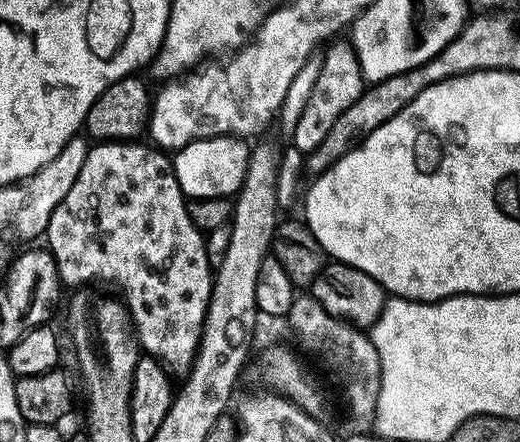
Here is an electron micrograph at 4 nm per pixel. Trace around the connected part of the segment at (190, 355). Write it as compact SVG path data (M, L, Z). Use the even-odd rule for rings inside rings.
M104 141L91 144L88 159L84 159L84 167L80 167L80 175L76 175L76 183L72 183L72 191L68 191L68 195L64 195L64 199L60 199L60 207L56 207L56 211L52 211L52 219L46 228L44 241L51 255L56 259L56 267L63 286L86 287L89 286L86 285L89 281L107 281L108 284L115 285L122 292L120 297L129 312L133 328L136 330L136 340L141 352L161 361L167 373L185 375L190 372L190 367L194 364L194 356L198 354L198 345L202 342L202 325L206 322L208 303L214 287L214 269L208 259L205 236L190 218L188 198L182 192L180 183L176 179L171 158L153 144L138 144L142 143Z

